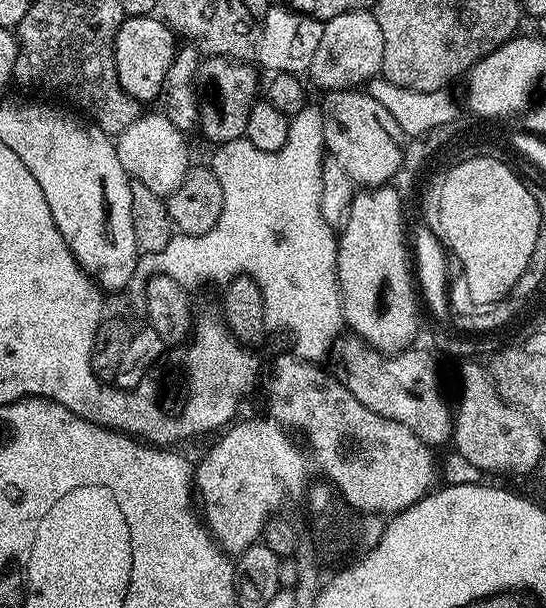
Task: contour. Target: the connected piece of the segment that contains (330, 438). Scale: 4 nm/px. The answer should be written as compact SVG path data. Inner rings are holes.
M292 353L278 354L273 359L273 372L269 375L269 384L265 387L265 411L269 415L261 415L258 419L245 419L234 422L232 425L226 426L224 430L216 436L217 440L209 447L209 452L202 457L201 460L196 460L195 474L193 476L193 485L195 488L195 499L199 504L199 515L205 525L205 530L209 532L211 538L217 542L217 546L222 552L228 553L230 556L236 557L242 551L247 550L258 542L265 534L265 525L270 519L274 518L275 513L281 507L281 491L285 495L299 496L309 487L311 478L309 474L313 470L317 470L322 480L328 481L336 488L336 494L346 499L348 506L354 512L370 511L373 515L385 515L384 517L392 517L398 511L406 511L411 505L415 505L434 490L439 483L439 459L436 459L434 448L426 445L422 439L415 437L415 433L411 433L411 429L407 429L407 425L399 425L399 421L391 421L387 417L383 417L379 413L371 413L371 409L367 409L367 405L359 405L359 401L355 401L355 397L351 397L351 393L341 382L340 378L328 375L325 371L320 371L322 368L316 363L306 363L303 359L298 359ZM289 431L298 431L303 438L309 442L309 451L304 451L295 440L289 436Z

